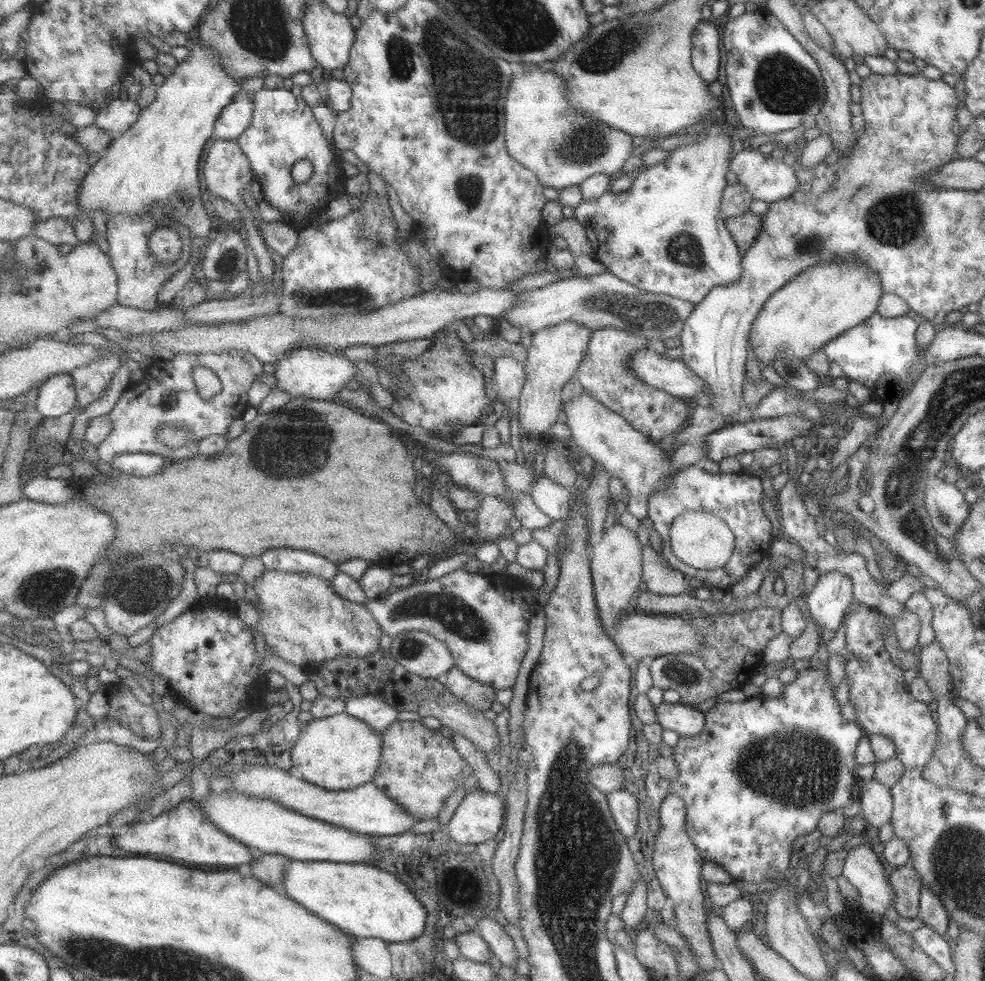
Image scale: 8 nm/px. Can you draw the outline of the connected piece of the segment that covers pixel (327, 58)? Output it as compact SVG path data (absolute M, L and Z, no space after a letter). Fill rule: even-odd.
M311 2L303 23L311 52L320 67L326 72L347 67L358 34L350 18L344 13L333 12L324 2Z

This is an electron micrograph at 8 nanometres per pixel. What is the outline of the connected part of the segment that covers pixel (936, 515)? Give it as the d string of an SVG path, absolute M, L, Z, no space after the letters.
M931 475L926 480L925 512L931 523L931 528L943 538L951 539L961 528L969 514L969 506L955 485L937 479Z

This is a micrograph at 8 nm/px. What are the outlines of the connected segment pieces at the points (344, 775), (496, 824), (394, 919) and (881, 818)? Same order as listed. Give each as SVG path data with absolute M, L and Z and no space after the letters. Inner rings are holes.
M347 712L307 723L292 750L293 764L302 778L333 792L355 790L371 782L378 773L382 758L382 733Z
M479 789L465 796L446 831L458 844L483 844L502 836L507 810L508 805L497 794Z
M299 862L285 868L282 891L299 904L356 938L381 938L386 943L418 939L427 930L427 910L395 874L369 864Z
M873 777L862 781L861 792L857 796L863 816L868 826L879 828L891 816L892 797L889 788L879 784Z

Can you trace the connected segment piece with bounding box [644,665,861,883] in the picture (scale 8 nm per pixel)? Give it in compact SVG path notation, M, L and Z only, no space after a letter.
M811 667L798 672L797 678L790 684L783 686L783 691L777 698L771 699L764 695L757 695L755 698L747 698L740 703L735 702L718 702L711 707L705 714L705 723L703 729L692 738L689 736L680 736L677 744L671 750L671 756L674 759L675 766L678 768L678 776L672 779L664 779L659 777L655 770L651 767L644 779L646 798L651 799L649 807L651 817L659 822L659 806L665 796L676 795L685 807L685 824L683 830L687 833L687 837L691 839L691 843L695 845L699 855L703 861L715 861L719 866L723 867L733 880L744 880L745 882L758 883L766 880L774 880L777 875L785 876L791 871L789 865L789 857L791 854L791 844L797 836L804 836L815 829L819 817L823 813L835 809L841 809L851 803L851 790L855 783L852 770L855 765L855 746L861 738L861 728L854 721L847 722L841 718L840 708L833 697L834 692L829 689L827 683L827 670L820 672Z

